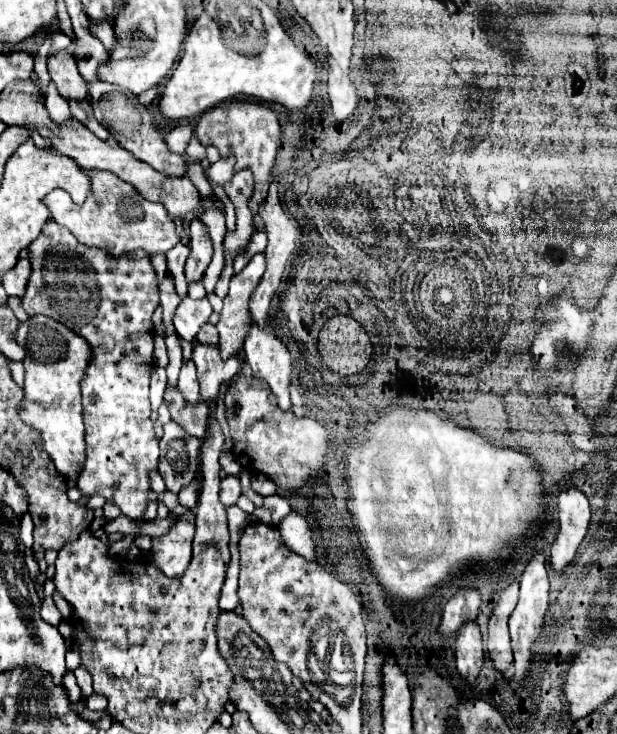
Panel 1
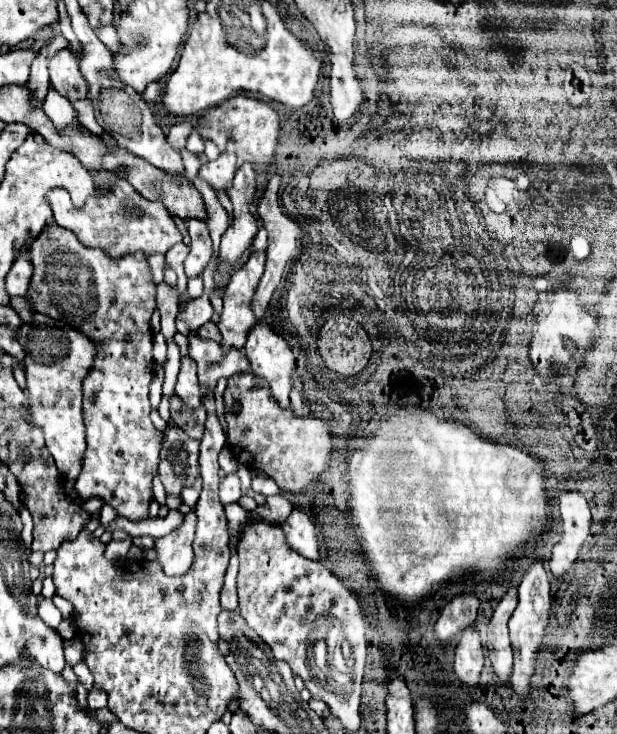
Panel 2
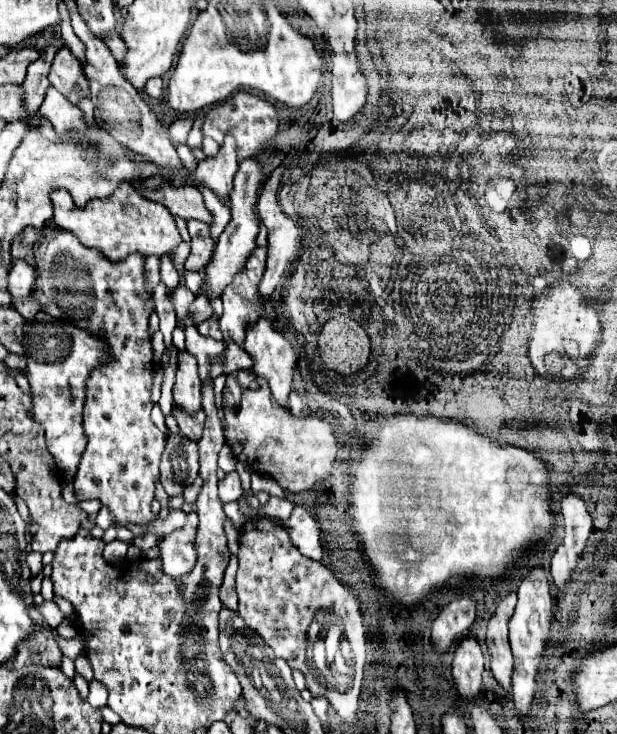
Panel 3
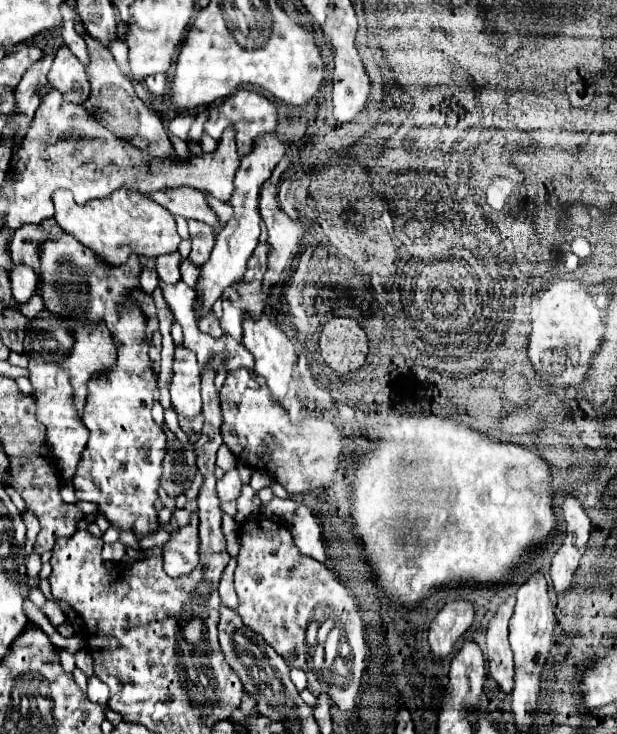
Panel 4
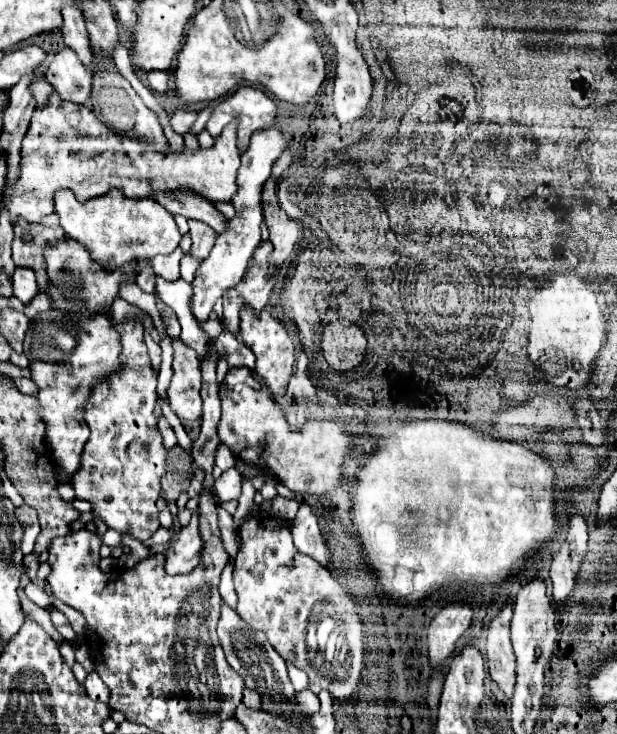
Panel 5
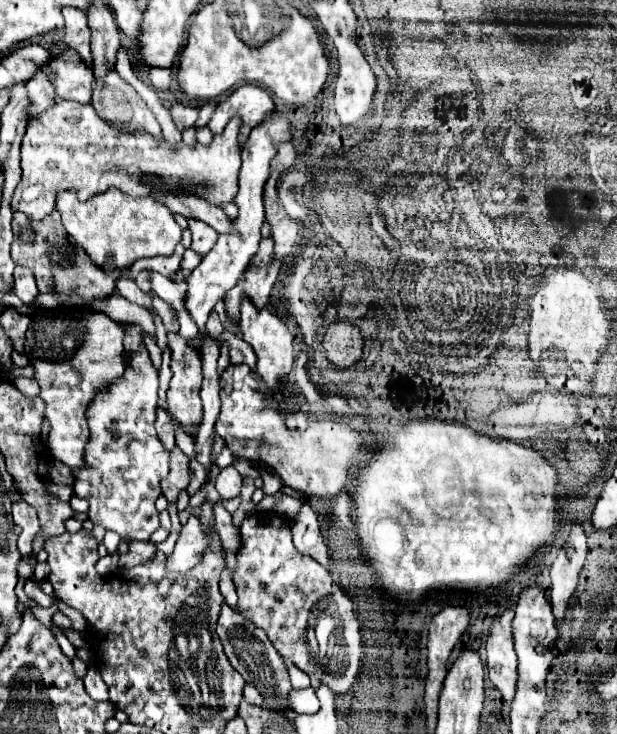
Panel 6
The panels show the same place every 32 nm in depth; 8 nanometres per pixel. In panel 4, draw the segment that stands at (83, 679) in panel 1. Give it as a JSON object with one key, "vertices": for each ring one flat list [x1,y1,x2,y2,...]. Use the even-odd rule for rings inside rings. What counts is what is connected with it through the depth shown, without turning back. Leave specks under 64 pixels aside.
{"vertices":[[86,648,81,649,75,654,75,664,84,672,87,678,94,674,92,657]]}

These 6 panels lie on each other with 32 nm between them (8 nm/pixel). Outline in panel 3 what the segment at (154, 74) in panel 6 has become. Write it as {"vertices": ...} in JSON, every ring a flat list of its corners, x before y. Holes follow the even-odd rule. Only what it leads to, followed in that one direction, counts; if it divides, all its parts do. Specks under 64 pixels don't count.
{"vertices":[[162,76,150,78,146,82,146,94,148,94,148,98,162,98,164,96,164,78]]}

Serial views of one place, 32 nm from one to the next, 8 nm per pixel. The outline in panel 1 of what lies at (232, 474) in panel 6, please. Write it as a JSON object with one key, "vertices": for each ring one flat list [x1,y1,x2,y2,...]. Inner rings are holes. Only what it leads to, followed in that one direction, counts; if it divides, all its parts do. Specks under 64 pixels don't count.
{"vertices":[[226,476,220,482,220,502,224,506,232,506,236,504,236,500,240,498,240,480,236,476]]}

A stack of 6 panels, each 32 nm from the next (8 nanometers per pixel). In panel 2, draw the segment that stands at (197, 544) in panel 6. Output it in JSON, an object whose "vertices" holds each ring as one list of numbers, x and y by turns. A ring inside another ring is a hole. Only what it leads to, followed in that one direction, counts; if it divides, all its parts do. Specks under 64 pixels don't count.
{"vertices":[[190,512,186,514,184,524,178,530,156,540,156,550,158,550,156,560,162,564,162,570,168,576,182,576,192,568,194,530,196,530,196,514]]}

